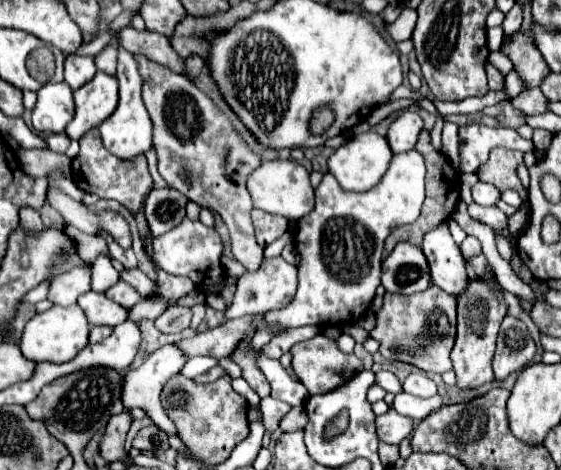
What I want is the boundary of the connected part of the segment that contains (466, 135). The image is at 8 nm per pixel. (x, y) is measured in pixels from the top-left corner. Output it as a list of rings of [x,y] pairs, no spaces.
[[[462,125],[458,129],[460,137],[460,169],[462,173],[476,173],[488,160],[488,153],[494,147],[516,149],[522,153],[534,151],[532,141],[522,139],[514,129],[486,127],[486,125]]]

